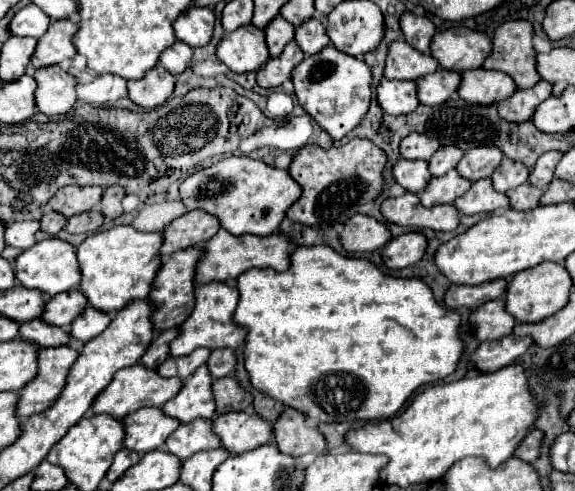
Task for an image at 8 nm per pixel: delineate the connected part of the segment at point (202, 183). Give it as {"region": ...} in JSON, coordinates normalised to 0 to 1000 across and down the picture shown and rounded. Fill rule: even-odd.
{"region":[[[398,320],[360,344],[329,356],[315,381],[315,409],[329,430],[353,426],[384,450],[384,462],[405,479],[471,479],[496,446],[499,426],[523,401],[523,381],[499,344],[468,340],[433,320]]]}

